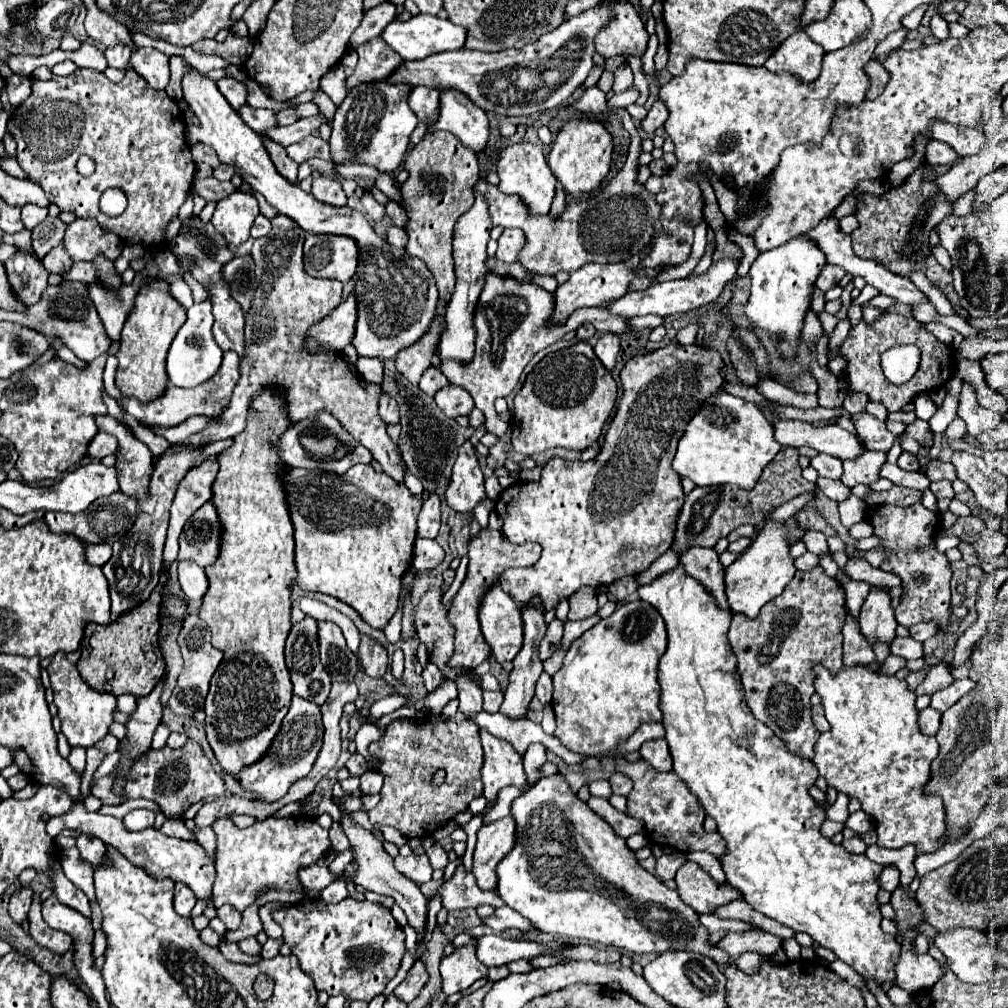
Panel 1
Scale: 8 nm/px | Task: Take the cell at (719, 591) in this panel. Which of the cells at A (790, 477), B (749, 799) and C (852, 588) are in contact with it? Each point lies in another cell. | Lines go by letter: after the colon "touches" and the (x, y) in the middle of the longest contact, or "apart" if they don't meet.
A: touches (698, 546)
B: touches (705, 588)
C: apart

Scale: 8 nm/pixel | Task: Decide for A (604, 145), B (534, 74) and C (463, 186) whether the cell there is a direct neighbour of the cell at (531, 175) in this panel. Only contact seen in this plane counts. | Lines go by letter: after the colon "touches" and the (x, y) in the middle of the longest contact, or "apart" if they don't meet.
A: touches (549, 168)
B: apart
C: apart

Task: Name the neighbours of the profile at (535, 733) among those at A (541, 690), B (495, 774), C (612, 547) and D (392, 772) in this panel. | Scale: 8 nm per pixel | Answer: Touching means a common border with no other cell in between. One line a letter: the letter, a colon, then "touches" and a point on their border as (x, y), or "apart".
A: apart
B: touches (502, 740)
C: touches (510, 715)
D: touches (477, 724)

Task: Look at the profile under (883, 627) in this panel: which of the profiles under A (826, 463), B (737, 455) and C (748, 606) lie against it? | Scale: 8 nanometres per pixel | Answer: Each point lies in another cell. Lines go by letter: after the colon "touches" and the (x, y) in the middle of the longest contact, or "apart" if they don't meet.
A: apart
B: apart
C: apart

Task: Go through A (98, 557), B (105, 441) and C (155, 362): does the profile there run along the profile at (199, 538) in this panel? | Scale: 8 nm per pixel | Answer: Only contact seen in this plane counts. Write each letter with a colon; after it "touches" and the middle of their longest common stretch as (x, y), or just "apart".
A: apart
B: apart
C: apart

